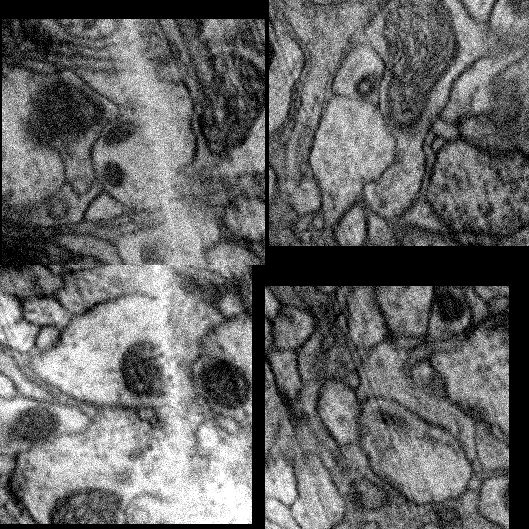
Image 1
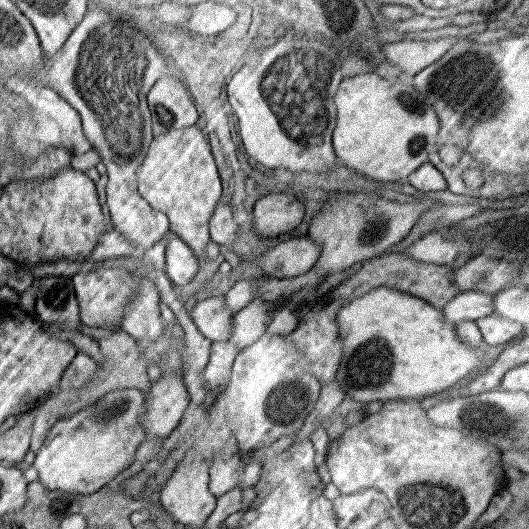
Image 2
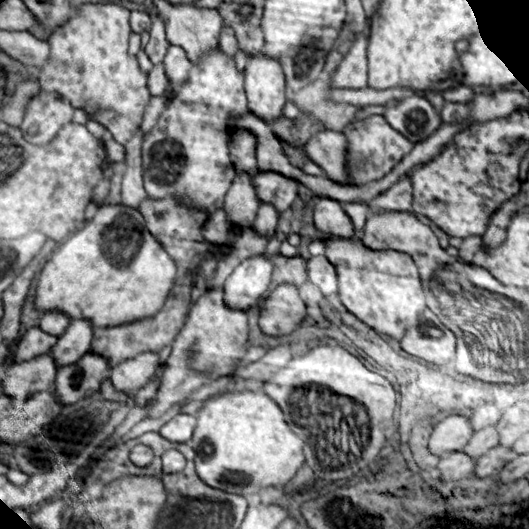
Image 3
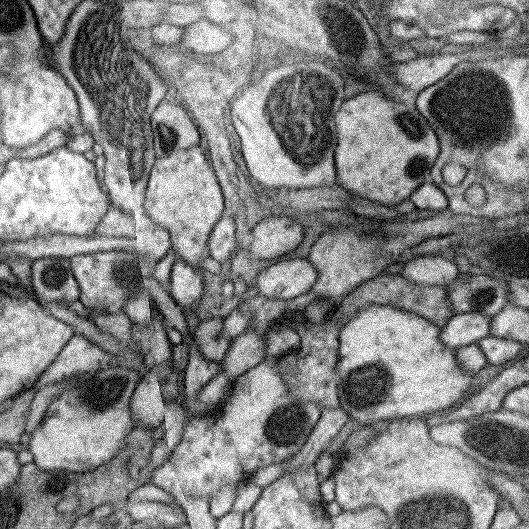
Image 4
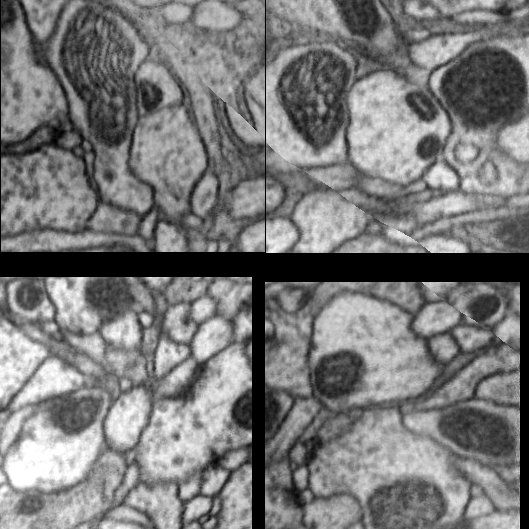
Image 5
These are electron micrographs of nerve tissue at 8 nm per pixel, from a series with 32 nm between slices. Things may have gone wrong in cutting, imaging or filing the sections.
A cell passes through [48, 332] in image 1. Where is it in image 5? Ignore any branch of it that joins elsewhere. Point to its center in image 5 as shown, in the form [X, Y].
[442, 350]

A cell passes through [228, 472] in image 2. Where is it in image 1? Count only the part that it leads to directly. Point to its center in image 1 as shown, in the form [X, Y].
[282, 484]

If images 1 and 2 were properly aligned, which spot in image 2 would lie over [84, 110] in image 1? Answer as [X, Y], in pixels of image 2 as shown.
[447, 80]

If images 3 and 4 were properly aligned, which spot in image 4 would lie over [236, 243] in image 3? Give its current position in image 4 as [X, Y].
[277, 317]

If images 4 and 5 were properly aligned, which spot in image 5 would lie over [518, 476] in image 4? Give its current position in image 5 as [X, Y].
[491, 464]

